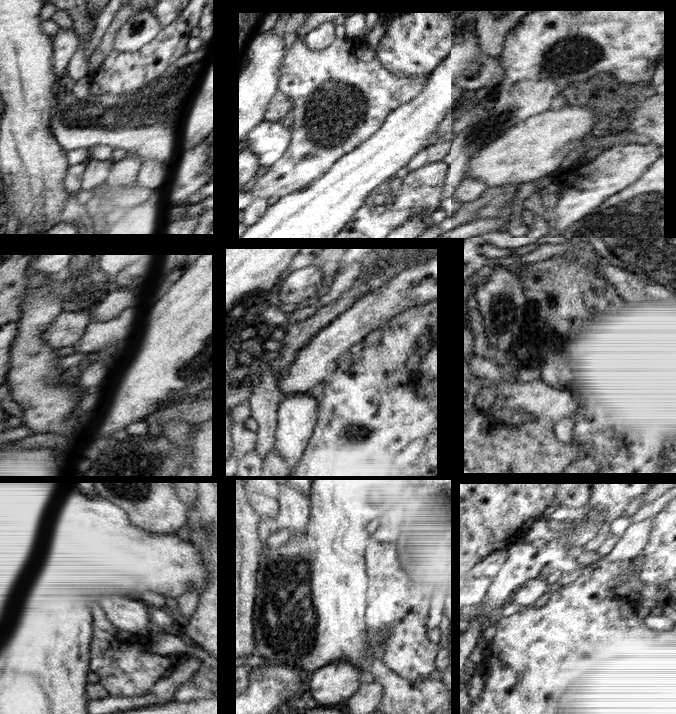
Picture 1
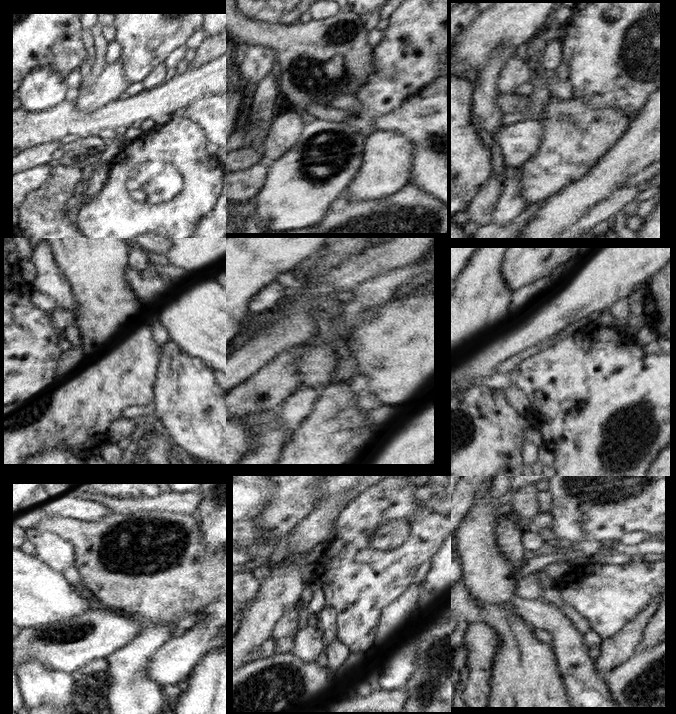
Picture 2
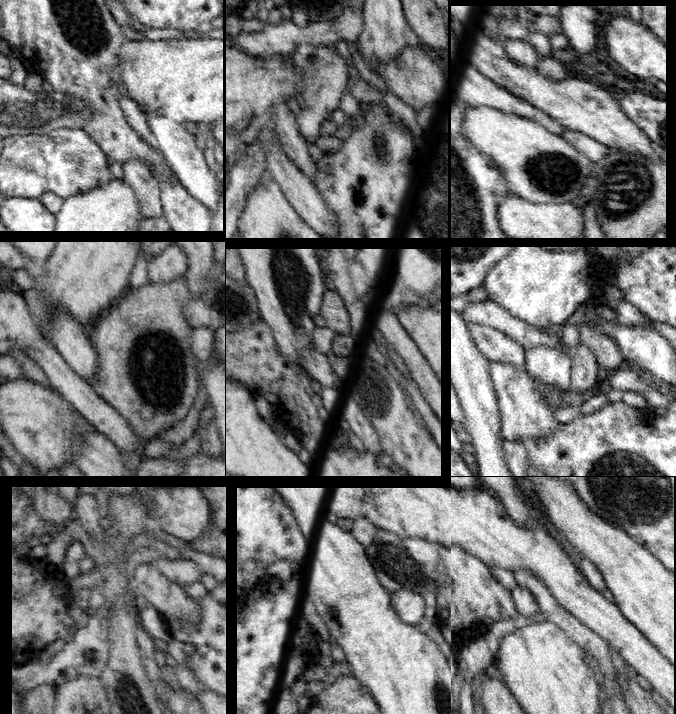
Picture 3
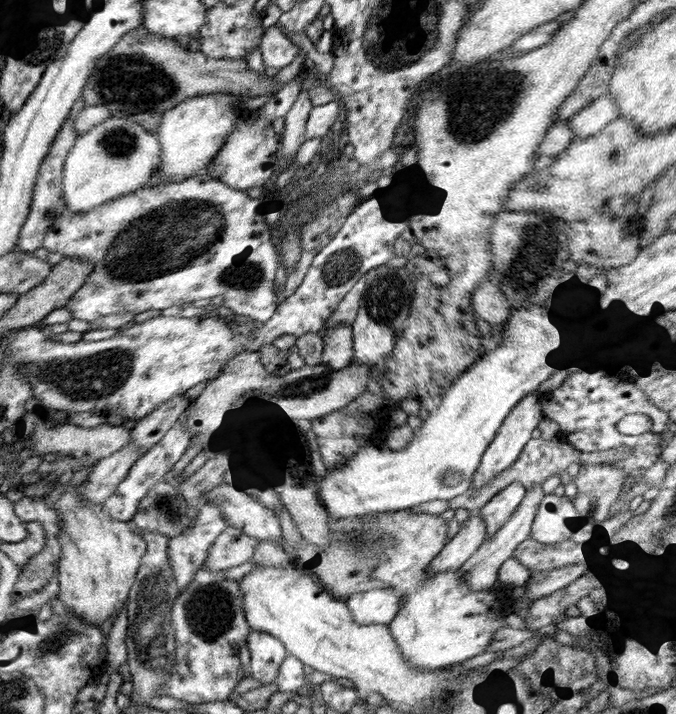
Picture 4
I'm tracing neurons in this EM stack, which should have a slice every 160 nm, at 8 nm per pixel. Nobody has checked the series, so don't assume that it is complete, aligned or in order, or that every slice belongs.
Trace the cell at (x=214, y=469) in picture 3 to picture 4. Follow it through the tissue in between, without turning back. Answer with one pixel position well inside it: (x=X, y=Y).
(x=508, y=446)

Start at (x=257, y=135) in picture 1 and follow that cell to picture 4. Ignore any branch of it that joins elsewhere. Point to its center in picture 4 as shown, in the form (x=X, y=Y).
(x=321, y=120)

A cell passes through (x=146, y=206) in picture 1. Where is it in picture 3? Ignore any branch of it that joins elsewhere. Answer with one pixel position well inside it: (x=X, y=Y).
(x=553, y=226)

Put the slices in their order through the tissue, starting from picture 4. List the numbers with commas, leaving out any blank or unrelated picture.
4, 3, 2, 1

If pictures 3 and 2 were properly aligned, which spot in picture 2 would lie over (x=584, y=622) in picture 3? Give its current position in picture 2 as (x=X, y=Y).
(x=344, y=296)

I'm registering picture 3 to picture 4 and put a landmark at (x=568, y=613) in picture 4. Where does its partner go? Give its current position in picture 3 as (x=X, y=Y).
(x=59, y=557)

